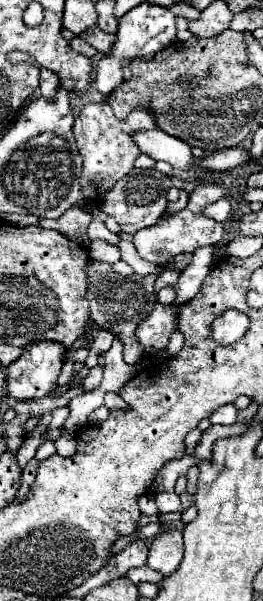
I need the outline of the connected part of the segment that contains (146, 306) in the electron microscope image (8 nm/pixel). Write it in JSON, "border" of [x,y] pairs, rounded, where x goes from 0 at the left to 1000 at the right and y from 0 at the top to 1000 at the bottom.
{"border":[[[365,436],[365,443],[342,443],[335,453],[335,499],[342,499],[342,529],[365,542],[441,556],[456,569],[471,572],[471,602],[510,606],[540,586],[532,586],[532,569],[517,566],[517,546],[548,526],[578,516],[578,506],[593,506],[593,486],[586,486],[586,469],[601,456],[563,456],[555,466],[471,466],[449,459],[418,439],[403,436]]]}

